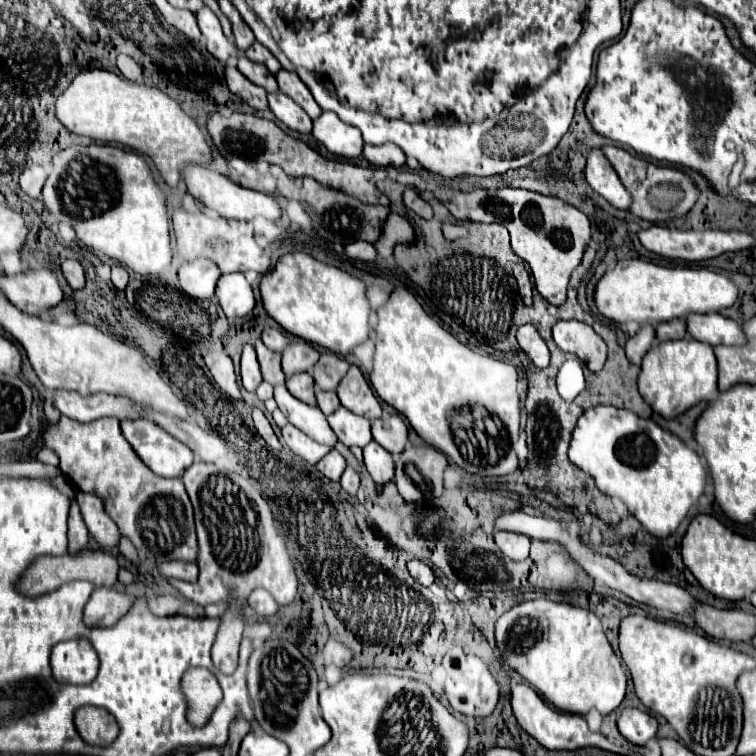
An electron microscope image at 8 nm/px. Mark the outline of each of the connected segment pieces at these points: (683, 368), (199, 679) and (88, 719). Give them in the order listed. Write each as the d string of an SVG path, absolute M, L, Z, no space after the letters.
M695 339L661 341L653 345L643 357L639 373L639 393L651 409L665 419L677 417L697 405L699 401L711 401L717 391L717 357L711 345Z
M189 669L183 675L181 687L189 701L189 721L193 725L203 725L221 701L221 687L217 679L207 669Z
M97 707L79 709L75 715L75 725L79 735L93 745L109 745L119 733L115 719Z

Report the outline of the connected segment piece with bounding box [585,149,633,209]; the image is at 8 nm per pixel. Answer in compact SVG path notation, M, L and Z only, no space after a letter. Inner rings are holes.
M591 149L585 165L585 179L591 185L593 191L597 191L603 199L607 199L617 209L629 209L631 207L631 195L619 181L615 169L611 163L603 157L601 149Z

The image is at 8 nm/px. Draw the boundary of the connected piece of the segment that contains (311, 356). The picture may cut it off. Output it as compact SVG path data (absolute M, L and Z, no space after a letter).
M303 339L291 341L281 355L283 355L283 361L281 361L283 363L283 373L287 377L293 375L293 373L299 373L299 371L309 371L311 373L313 365L319 359L319 351Z

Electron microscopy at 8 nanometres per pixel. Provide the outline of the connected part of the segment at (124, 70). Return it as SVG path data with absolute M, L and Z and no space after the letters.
M119 55L116 65L119 73L115 73L115 75L123 77L123 79L129 79L129 81L133 81L133 83L145 83L145 79L143 79L143 69L141 69L139 63L133 61L129 55Z

